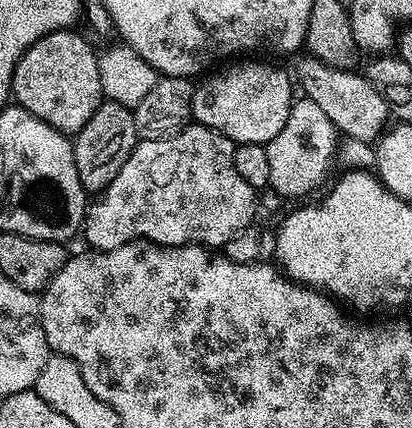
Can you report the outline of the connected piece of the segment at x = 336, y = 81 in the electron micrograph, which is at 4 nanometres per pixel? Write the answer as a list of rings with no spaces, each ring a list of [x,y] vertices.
[[[303,54],[295,64],[294,79],[303,87],[302,95],[308,100],[317,102],[321,110],[325,110],[329,122],[333,122],[336,133],[342,134],[349,140],[360,140],[374,145],[383,135],[389,124],[389,113],[385,98],[371,84],[366,75],[346,68],[330,68],[316,56]]]

